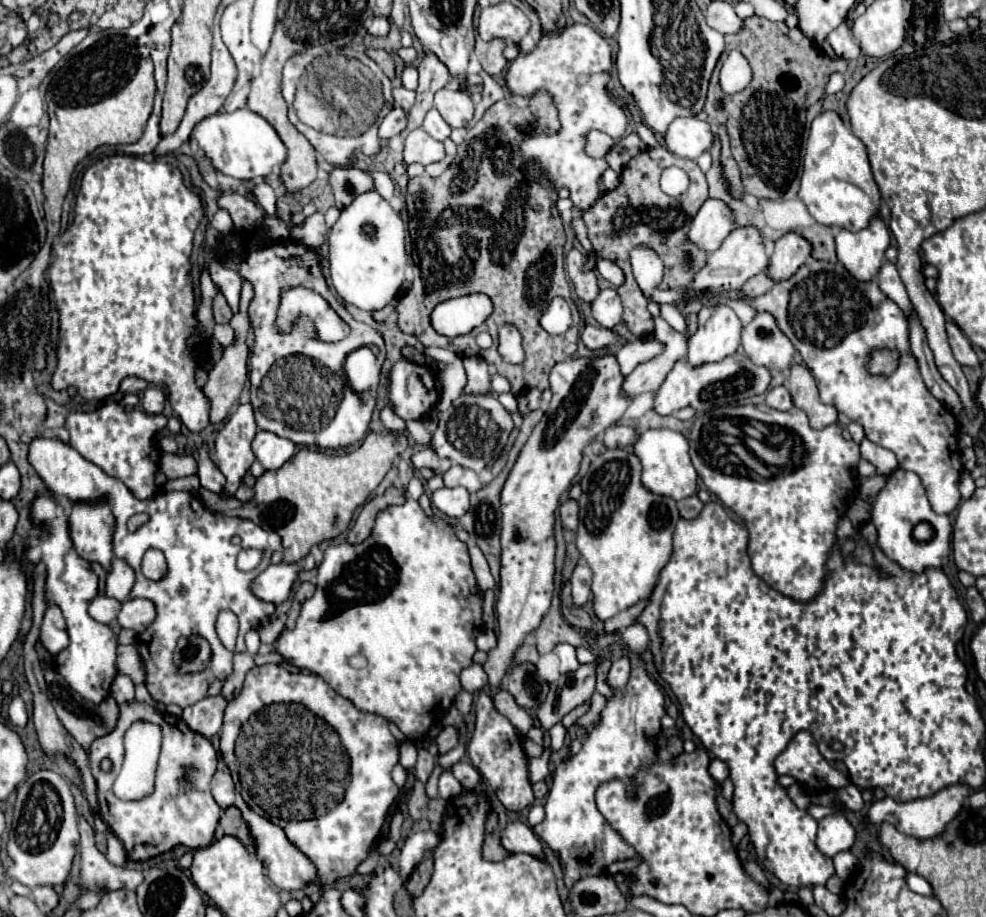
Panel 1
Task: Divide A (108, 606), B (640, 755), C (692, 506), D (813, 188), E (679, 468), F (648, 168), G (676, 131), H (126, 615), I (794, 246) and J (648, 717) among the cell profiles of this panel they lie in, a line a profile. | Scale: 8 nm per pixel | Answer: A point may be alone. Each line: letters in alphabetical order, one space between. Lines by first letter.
A
B J
C
D
E
F
G
H
I

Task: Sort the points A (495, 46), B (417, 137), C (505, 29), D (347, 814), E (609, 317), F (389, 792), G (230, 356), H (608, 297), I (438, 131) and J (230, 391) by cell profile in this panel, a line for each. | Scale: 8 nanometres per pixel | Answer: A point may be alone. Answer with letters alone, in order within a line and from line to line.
A
B
C
D F
E H
G J
I

